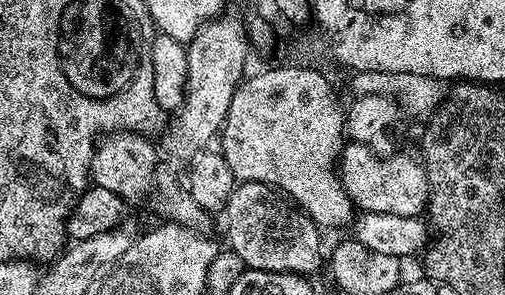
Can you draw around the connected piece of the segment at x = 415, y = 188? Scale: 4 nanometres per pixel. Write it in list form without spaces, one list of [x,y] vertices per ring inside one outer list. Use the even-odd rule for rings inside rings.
[[[344,144],[341,158],[341,180],[348,196],[364,213],[418,217],[426,210],[431,194],[427,173],[411,157],[373,155],[366,145]],[[343,169],[343,171],[342,171]]]

